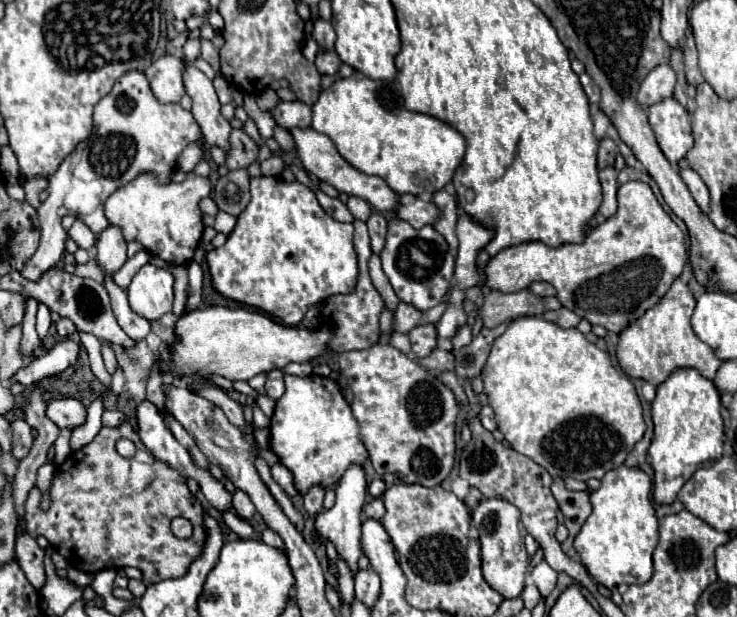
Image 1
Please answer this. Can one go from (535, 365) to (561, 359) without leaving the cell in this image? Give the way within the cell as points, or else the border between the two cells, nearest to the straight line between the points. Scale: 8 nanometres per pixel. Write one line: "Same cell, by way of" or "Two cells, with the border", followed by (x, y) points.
Same cell, by way of (550, 370)

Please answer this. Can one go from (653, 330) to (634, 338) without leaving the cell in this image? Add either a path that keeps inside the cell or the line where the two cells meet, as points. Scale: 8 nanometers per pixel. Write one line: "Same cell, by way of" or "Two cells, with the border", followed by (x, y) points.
Same cell, by way of (643, 334)

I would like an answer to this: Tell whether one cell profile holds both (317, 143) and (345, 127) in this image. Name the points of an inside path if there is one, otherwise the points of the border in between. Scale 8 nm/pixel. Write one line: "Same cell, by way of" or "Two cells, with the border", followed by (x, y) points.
Two cells, with the border (311, 127), (316, 132), (326, 134), (334, 142), (334, 146), (336, 146), (340, 156), (350, 166), (368, 176), (383, 178), (386, 184), (394, 191)

